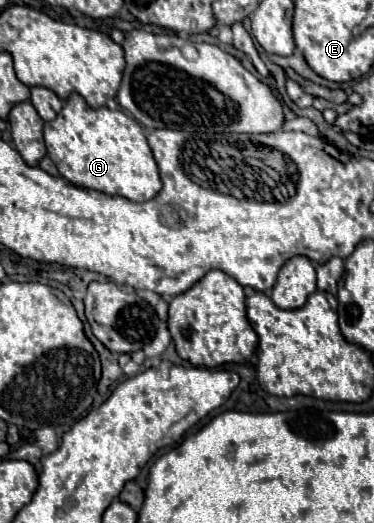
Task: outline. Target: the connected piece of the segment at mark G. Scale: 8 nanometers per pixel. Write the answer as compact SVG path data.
M77 93L65 101L65 105L55 121L45 123L45 145L47 145L49 157L57 165L59 173L73 185L95 189L95 191L101 191L107 195L121 195L131 201L149 201L163 187L159 167L155 165L153 153L149 149L149 143L147 143L147 137L145 137L141 125L119 109L117 111L111 111L107 107L91 109L83 101L83 97L79 97Z

